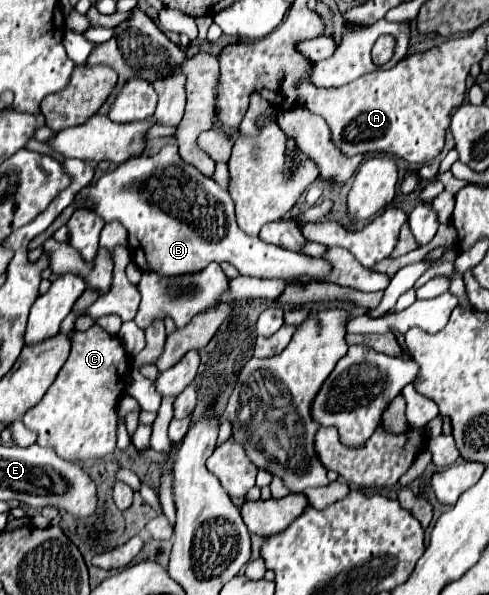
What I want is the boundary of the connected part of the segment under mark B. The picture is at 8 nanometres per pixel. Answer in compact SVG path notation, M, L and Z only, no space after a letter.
M172 137L154 157L134 157L118 169L102 175L96 183L76 195L76 201L88 197L96 203L96 213L104 221L118 219L128 231L128 249L140 271L158 273L160 277L178 277L198 273L212 261L232 263L240 275L282 277L310 275L324 277L330 265L318 257L306 257L282 247L270 247L258 237L246 235L234 219L230 193L214 179L202 175L196 167L184 163L178 155L178 141Z

